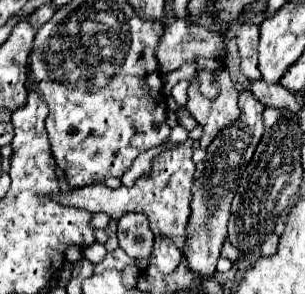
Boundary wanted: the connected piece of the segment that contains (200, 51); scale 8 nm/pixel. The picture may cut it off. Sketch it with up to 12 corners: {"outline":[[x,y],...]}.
{"outline":[[199,23],[165,27],[155,57],[169,73],[197,57],[227,57],[227,39]]}

